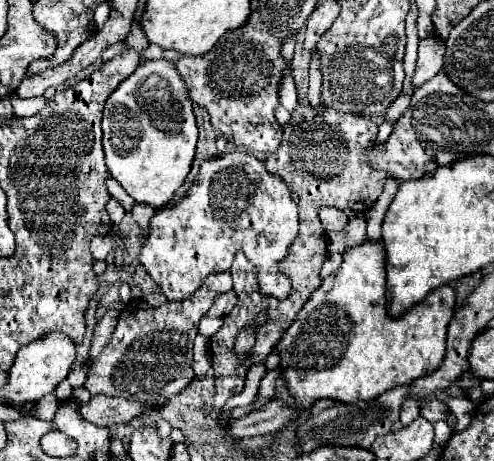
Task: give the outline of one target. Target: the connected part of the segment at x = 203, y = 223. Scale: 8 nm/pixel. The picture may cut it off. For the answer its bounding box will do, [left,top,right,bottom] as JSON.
[138,151,298,301]

